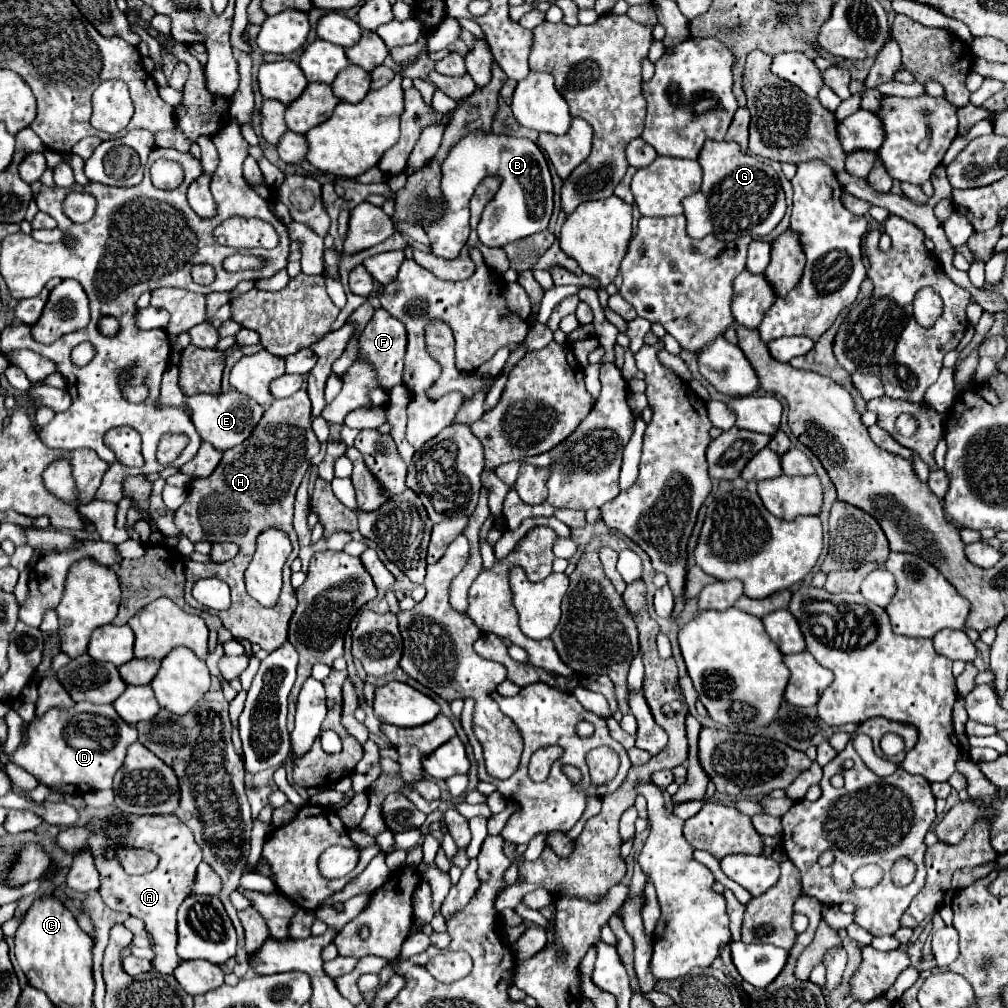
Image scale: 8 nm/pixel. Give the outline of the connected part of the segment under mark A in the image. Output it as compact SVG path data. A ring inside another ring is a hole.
M136 816L136 818L128 818L124 822L124 834L122 836L116 836L116 840L120 842L118 846L112 842L112 838L108 836L108 830L116 826L112 820L108 818L92 818L88 820L86 828L90 830L90 836L88 836L88 844L90 844L90 850L92 850L92 856L94 856L94 862L96 862L96 868L100 872L100 896L104 900L104 904L112 910L120 910L120 912L128 912L132 916L138 916L144 920L146 924L146 932L148 932L148 938L152 942L152 950L154 950L154 958L152 958L152 968L160 974L172 974L174 968L180 964L180 958L176 954L176 912L180 908L180 904L184 902L184 898L188 896L188 890L190 890L190 884L194 880L194 874L196 874L196 868L198 864L202 862L202 850L200 846L196 844L192 832L176 818L176 816ZM124 848L124 850L152 850L158 854L160 862L156 866L156 870L148 872L148 874L142 874L142 876L130 876L124 872L124 868L120 866L120 860L116 856L116 852ZM106 850L112 850L114 856L108 856Z

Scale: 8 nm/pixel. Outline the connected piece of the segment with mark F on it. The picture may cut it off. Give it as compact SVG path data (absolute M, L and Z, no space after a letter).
M378 308L372 316L372 320L368 322L368 326L364 328L362 336L360 336L360 356L368 358L374 368L378 370L378 382L380 386L390 392L396 384L402 382L402 358L406 352L406 330L404 324L396 318L392 318L386 310Z

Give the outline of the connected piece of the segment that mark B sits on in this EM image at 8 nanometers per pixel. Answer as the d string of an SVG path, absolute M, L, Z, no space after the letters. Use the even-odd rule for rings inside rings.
M468 132L450 148L448 156L440 162L440 168L444 174L440 182L444 216L436 218L436 222L424 222L424 230L436 256L456 258L466 244L468 202L476 186L488 176L498 176L502 182L494 198L485 206L477 226L482 244L502 248L548 228L552 216L552 176L542 150L532 140L494 132Z

